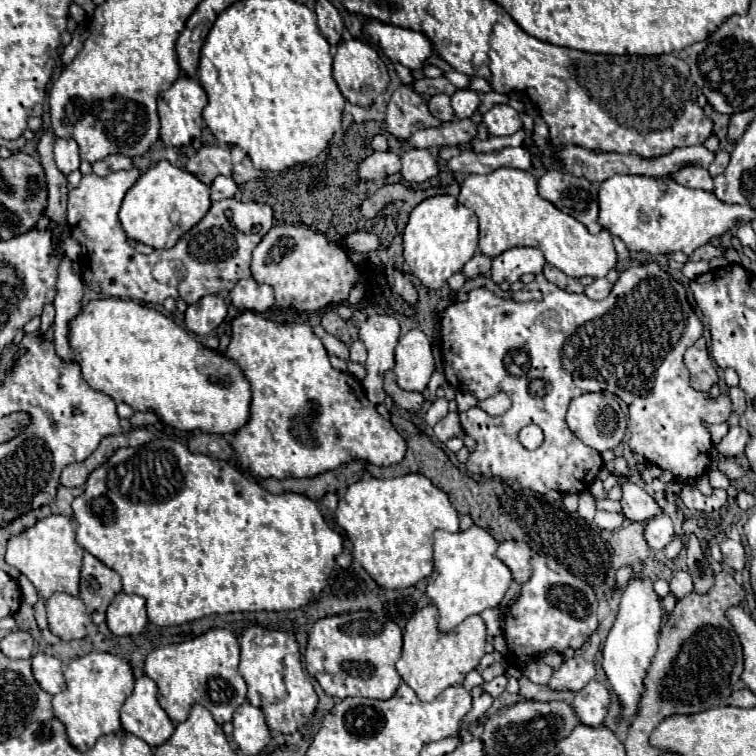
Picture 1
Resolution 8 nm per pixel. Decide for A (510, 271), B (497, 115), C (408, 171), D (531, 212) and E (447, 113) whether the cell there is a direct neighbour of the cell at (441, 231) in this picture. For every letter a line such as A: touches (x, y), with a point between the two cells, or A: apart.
A: apart
B: apart
C: apart
D: touches (477, 219)
E: apart

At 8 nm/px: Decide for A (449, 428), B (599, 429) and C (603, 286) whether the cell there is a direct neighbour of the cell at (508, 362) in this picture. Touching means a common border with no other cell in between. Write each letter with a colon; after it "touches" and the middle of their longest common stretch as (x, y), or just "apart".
A: touches (460, 425)
B: touches (572, 430)
C: touches (605, 296)

